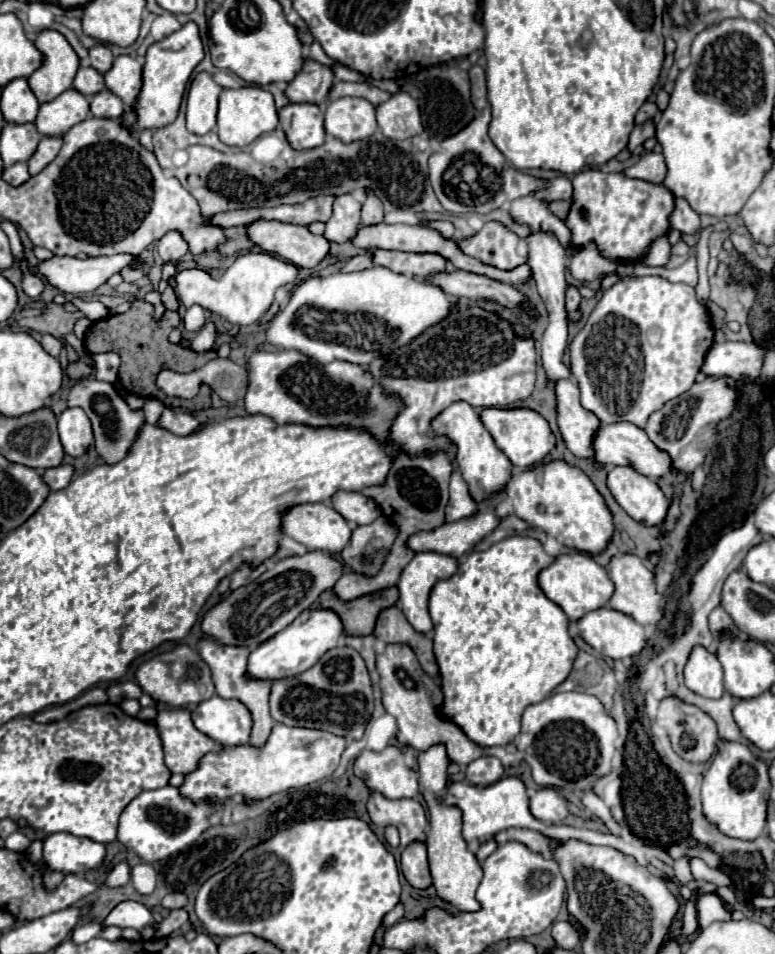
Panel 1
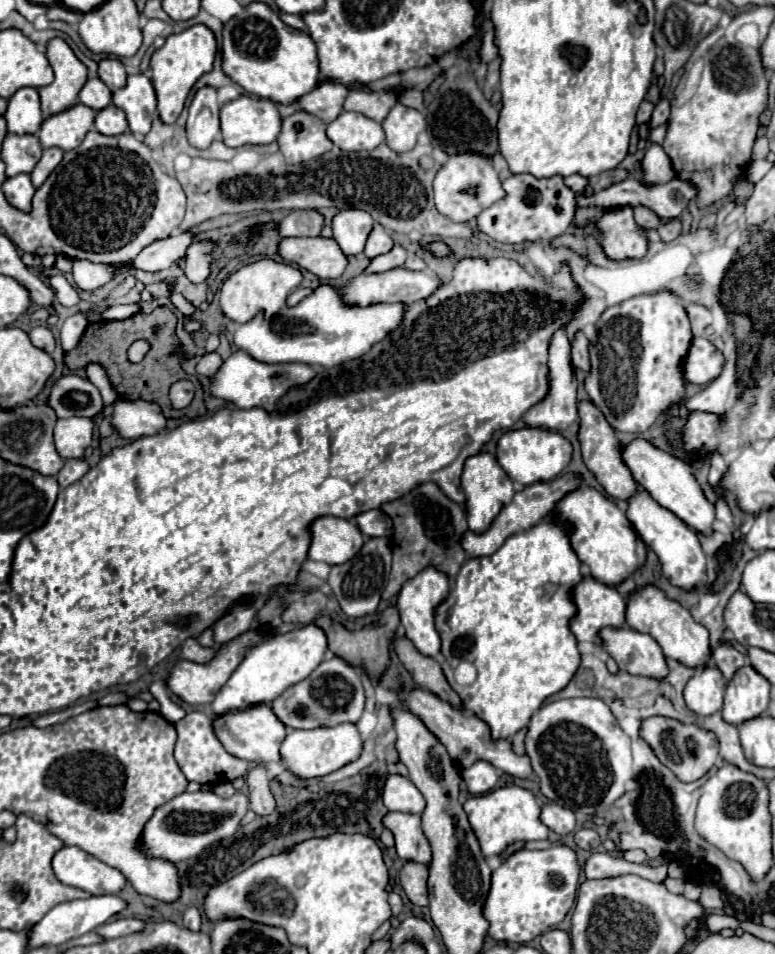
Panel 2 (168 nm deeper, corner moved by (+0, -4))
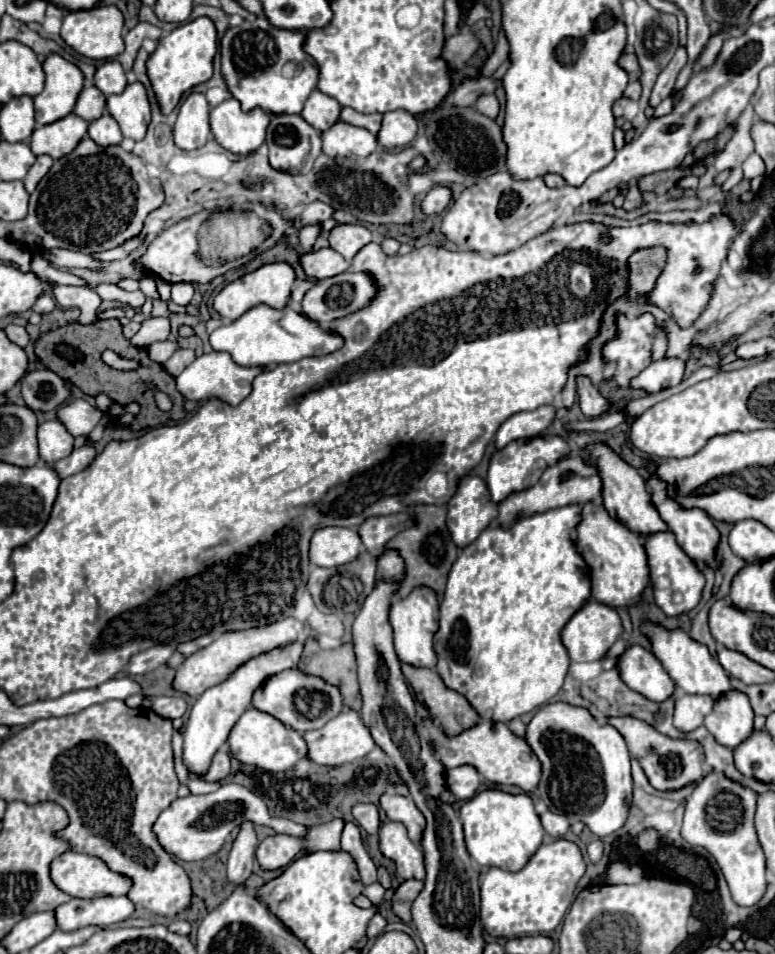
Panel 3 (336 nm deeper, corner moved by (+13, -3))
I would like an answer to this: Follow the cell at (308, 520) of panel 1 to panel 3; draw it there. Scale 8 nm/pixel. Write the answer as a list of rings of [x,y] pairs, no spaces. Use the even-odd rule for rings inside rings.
[[[324,527],[310,541],[310,563],[318,567],[340,567],[350,563],[362,551],[362,541],[354,529]]]

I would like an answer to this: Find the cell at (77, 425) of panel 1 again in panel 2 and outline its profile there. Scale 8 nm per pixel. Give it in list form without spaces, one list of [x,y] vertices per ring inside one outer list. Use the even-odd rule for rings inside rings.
[[[63,418],[55,424],[55,448],[61,458],[81,458],[93,438],[91,418]]]

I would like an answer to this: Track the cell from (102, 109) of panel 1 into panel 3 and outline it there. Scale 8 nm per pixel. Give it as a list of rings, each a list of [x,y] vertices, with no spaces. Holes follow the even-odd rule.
[[[104,113],[102,119],[94,119],[94,123],[88,123],[88,135],[102,147],[116,145],[122,141],[120,127],[118,127],[116,119],[108,113]]]

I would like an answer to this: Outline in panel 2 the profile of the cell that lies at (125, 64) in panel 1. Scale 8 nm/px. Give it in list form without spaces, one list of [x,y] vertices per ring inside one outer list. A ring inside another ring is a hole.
[[[133,74],[127,86],[113,92],[113,104],[127,114],[131,132],[147,134],[157,116],[157,98],[147,74]]]

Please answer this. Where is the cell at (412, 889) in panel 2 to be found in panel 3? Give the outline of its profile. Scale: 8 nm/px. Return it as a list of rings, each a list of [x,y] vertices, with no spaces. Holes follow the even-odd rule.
[[[406,879],[402,885],[398,885],[398,889],[394,891],[394,897],[392,897],[392,909],[394,913],[404,921],[404,923],[410,923],[412,921],[412,913],[410,913],[410,907],[414,903],[414,899],[418,897],[418,893],[422,891],[424,883],[418,881],[418,879]]]

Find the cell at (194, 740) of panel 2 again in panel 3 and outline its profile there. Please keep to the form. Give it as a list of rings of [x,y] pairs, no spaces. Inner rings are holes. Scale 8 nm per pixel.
[[[216,751],[208,771],[204,775],[194,775],[194,773],[188,773],[190,779],[202,779],[202,781],[222,781],[226,779],[230,773],[230,755],[226,751]]]

